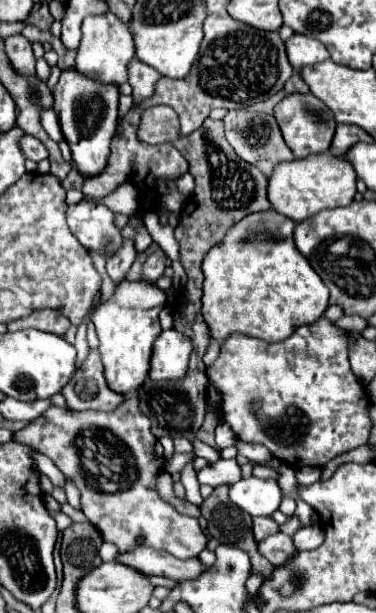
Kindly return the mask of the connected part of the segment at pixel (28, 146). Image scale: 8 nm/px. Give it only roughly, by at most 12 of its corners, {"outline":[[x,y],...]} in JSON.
{"outline":[[34,136],[20,140],[20,150],[28,160],[48,158],[46,148]]}

